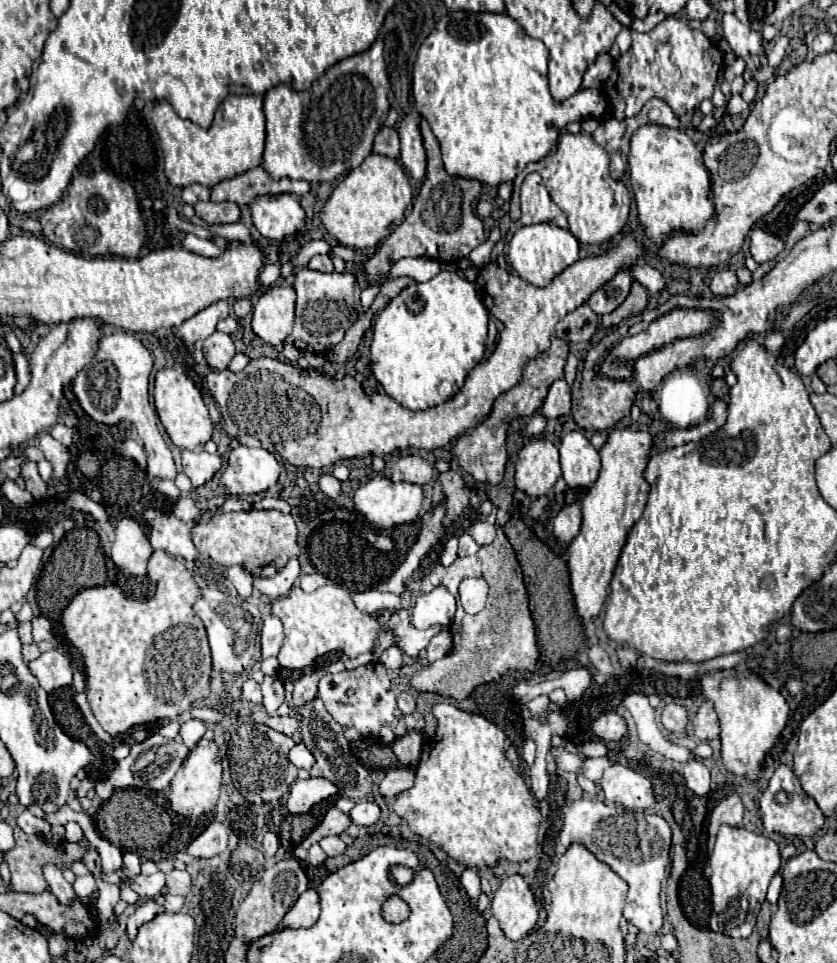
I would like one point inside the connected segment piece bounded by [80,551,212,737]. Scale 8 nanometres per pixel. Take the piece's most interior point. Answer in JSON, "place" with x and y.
{"place":[157,673]}

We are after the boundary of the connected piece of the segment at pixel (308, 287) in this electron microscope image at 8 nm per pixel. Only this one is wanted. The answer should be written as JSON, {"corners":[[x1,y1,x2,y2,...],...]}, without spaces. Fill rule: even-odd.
{"corners":[[312,269,296,271,296,321,294,331,288,335,288,343,298,347,302,353,326,355,332,351,354,325,352,315,360,305,361,289,352,273,320,273],[352,313,352,315,350,315]]}

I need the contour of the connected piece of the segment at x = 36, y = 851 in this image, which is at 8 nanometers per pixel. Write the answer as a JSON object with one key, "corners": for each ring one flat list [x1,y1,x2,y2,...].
{"corners":[[14,827,14,839,16,845,14,849,4,853,4,861,8,863,8,869,12,873,12,891,26,891,26,893,42,893,44,891,44,875,40,873,44,861,56,861,56,865,63,871,69,868,74,861,82,859,84,847,88,845,86,841,82,845,72,845,72,843,60,843,60,845,48,845,42,837,36,835,26,835,20,827]]}

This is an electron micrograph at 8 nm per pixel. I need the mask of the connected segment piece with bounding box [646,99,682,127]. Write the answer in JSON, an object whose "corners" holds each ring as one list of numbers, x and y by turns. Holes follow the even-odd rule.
{"corners":[[652,99,652,103,646,105,646,109,650,109,650,115,646,115,648,117,646,121,654,121,654,123,660,123,660,125,666,125,666,127,682,127,678,117,672,113,672,109,662,99],[652,103,654,103,654,107,652,107]]}

